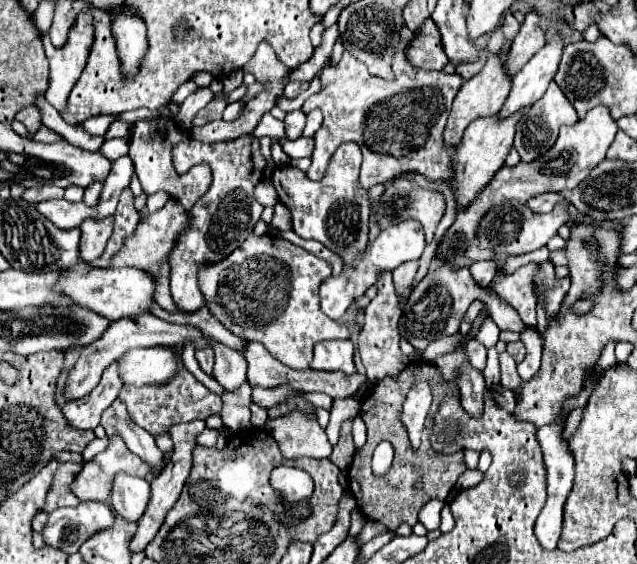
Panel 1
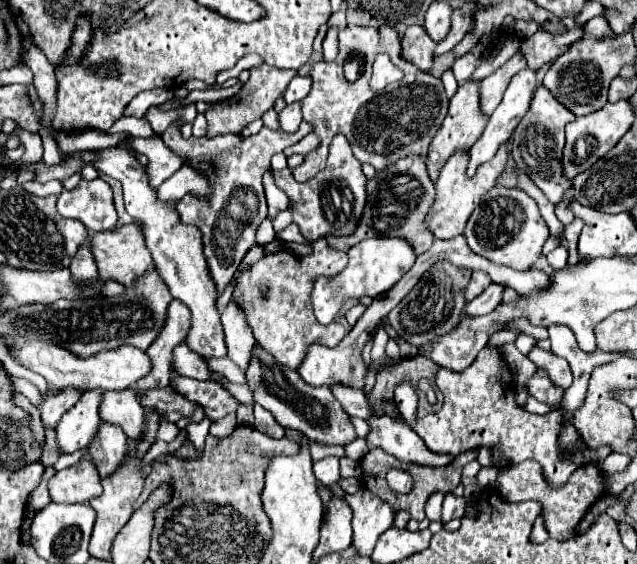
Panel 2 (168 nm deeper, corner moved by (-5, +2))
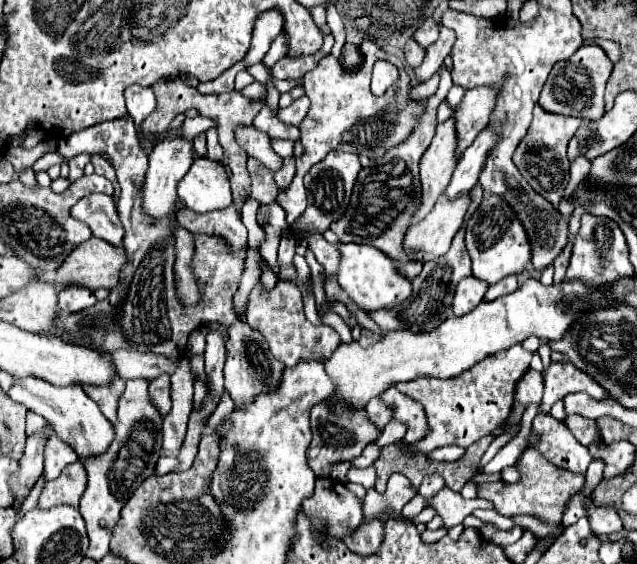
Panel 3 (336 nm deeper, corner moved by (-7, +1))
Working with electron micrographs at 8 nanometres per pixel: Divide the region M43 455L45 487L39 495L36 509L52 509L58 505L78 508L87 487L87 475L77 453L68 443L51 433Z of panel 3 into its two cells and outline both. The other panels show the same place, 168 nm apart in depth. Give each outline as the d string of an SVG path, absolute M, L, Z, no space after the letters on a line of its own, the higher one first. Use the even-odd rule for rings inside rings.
M51 433L47 438L43 455L42 475L45 482L57 479L57 476L61 474L61 471L64 471L65 467L78 461L78 455L73 451L73 448L68 443L58 439L54 433Z
M80 461L70 463L64 471L61 471L57 479L45 482L36 509L52 509L58 505L70 505L78 508L86 487L85 467Z

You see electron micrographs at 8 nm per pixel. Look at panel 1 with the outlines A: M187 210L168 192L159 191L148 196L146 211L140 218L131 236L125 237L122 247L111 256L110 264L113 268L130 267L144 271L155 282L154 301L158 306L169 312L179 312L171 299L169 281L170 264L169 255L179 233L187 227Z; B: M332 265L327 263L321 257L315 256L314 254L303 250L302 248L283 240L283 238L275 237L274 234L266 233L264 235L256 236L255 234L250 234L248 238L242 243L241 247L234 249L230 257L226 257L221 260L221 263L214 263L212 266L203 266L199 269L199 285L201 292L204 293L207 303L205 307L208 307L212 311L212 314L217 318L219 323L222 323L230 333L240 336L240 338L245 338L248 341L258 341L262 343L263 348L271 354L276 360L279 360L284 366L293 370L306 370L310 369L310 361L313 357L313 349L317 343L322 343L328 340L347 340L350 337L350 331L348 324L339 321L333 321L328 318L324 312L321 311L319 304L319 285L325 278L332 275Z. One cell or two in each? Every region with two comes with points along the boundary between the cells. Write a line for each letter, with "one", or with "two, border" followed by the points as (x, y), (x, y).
A: two, border (170, 197), (160, 209), (153, 212), (145, 212)
B: one

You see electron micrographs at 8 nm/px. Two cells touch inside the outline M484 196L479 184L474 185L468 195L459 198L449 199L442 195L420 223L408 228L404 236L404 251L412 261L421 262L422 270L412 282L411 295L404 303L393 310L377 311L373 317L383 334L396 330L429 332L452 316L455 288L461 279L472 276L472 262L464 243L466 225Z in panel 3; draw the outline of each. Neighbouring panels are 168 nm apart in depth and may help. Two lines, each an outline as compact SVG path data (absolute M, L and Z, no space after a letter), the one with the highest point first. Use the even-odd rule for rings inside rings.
M479 184L474 185L468 194L472 202L469 204L468 211L465 212L462 227L459 228L459 231L452 239L449 251L445 255L438 257L437 260L422 264L420 275L412 282L411 295L404 303L398 304L398 307L393 308L393 310L377 311L377 315L373 317L383 334L396 330L411 331L413 333L429 332L433 328L439 327L449 316L452 316L455 288L457 288L457 284L461 279L472 276L472 262L464 243L466 225L485 196Z
M469 194L455 199L446 198L444 195L440 196L431 212L420 223L410 226L405 233L404 251L407 252L411 260L425 264L445 255L450 249L453 237L464 223L465 212L468 211L471 202Z

